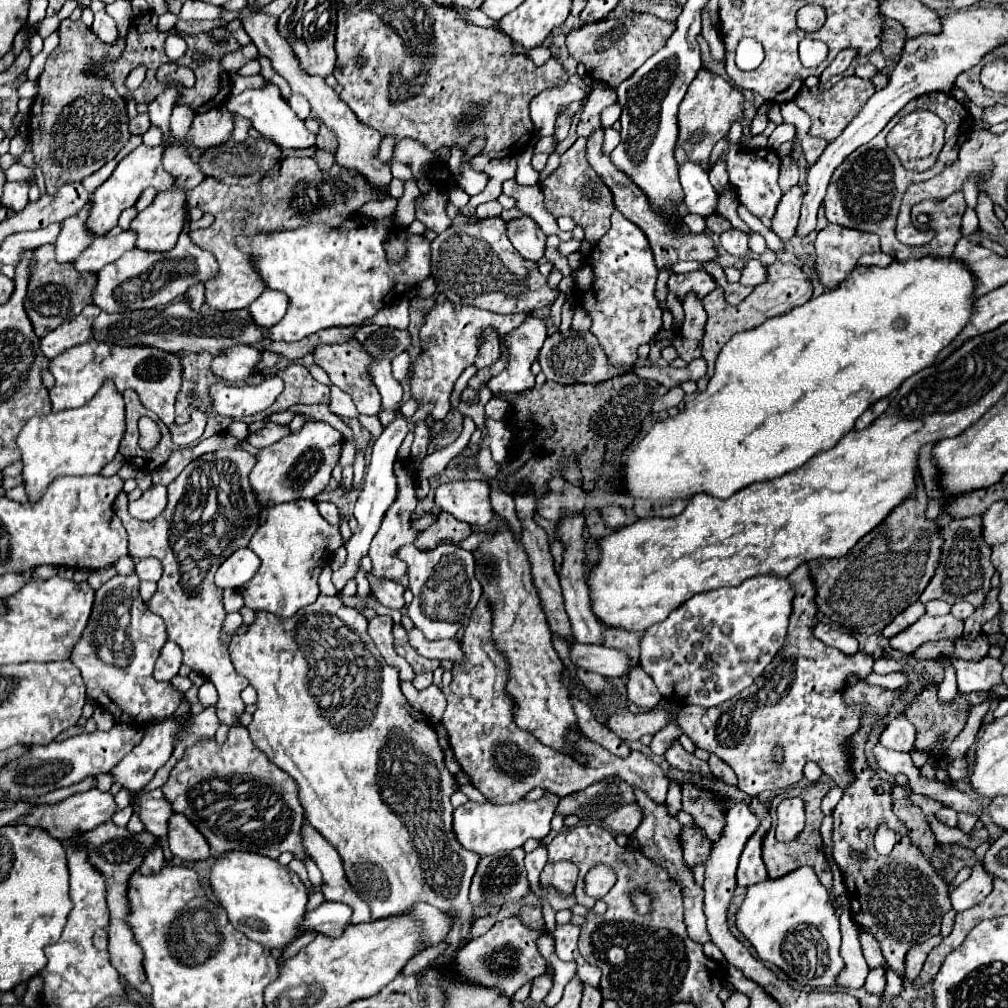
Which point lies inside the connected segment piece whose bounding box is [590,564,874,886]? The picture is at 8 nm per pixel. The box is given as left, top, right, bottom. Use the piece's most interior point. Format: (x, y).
(799, 706)

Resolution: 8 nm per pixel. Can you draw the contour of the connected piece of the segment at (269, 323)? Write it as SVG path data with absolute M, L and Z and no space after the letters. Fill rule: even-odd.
M266 290L254 304L250 304L250 316L256 324L262 324L262 328L272 328L282 320L282 316L288 312L290 298L284 292L278 290Z

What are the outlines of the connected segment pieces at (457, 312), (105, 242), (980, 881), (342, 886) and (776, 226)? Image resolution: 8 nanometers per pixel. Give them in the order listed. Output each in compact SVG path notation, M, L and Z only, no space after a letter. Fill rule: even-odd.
M450 302L436 304L430 310L430 314L426 316L424 326L420 328L420 340L428 344L428 350L424 350L414 360L412 398L420 400L420 404L434 402L434 410L430 412L430 416L434 420L446 418L446 414L450 412L450 394L452 394L454 382L460 378L460 374L468 366L474 364L476 354L478 354L478 346L484 342L482 332L486 328L492 328L492 330L496 330L498 340L502 342L506 338L506 334L510 334L512 330L522 326L528 316L530 316L528 312L504 316L504 314L486 312L486 310L478 310L478 308L458 308L458 304L450 304Z
M134 230L120 232L118 236L112 236L112 238L96 238L78 256L78 260L74 262L74 266L80 272L98 272L106 264L118 260L130 248L134 248L136 246L136 238L138 238L138 234L134 234Z
M977 861L972 866L972 876L962 882L952 894L950 894L950 902L952 902L952 908L956 912L962 912L962 910L968 910L972 906L976 906L978 902L982 902L992 890L992 876L984 872L984 868L981 866L981 862Z
M308 822L302 826L302 846L306 854L318 864L322 872L322 894L330 902L346 902L352 906L352 924L368 922L370 920L370 908L366 908L366 902L360 900L354 890L350 888L344 870L342 870L342 860L336 852L336 848L318 832L314 830Z
M800 184L790 188L782 196L782 200L778 204L778 212L772 220L772 230L780 236L780 240L788 240L794 236L796 226L798 226L798 218L800 218L802 198L804 198L804 190Z

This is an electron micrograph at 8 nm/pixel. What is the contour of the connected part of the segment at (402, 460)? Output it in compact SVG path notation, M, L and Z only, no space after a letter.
M412 434L406 436L406 440L400 446L398 462L394 464L394 472L396 472L396 478L398 478L398 498L388 508L388 512L386 512L382 524L380 524L380 530L372 538L372 544L370 544L370 550L368 550L368 556L372 558L372 570L370 570L370 574L378 576L378 578L386 578L386 580L398 580L398 578L406 576L406 562L398 558L398 550L402 546L406 546L406 544L414 544L414 540L420 536L420 530L416 530L416 528L410 526L410 514L416 508L414 478L410 474L410 444L412 444L412 438L414 438Z

